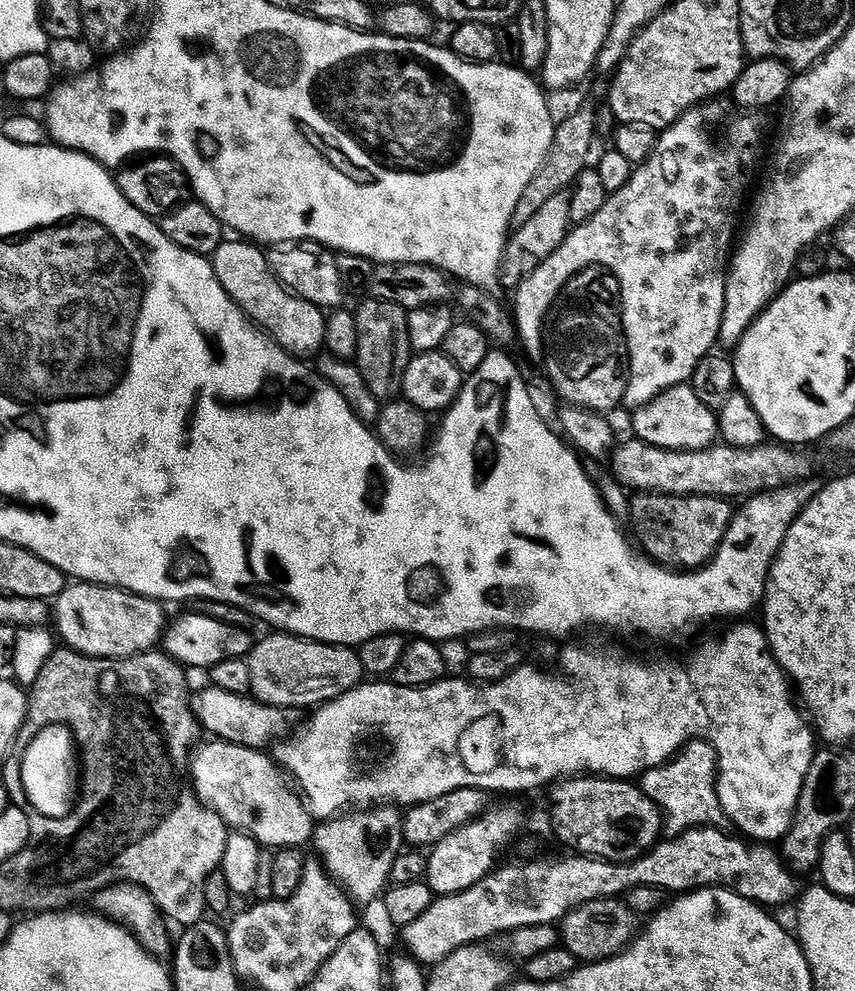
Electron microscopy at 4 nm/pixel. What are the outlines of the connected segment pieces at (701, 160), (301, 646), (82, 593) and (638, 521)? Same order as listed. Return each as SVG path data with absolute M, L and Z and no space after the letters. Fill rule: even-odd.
M704 102L695 108L689 108L669 128L663 129L659 133L656 147L652 149L651 156L633 171L628 184L617 192L611 193L608 201L598 210L598 214L594 214L594 218L590 218L584 224L575 225L558 246L558 250L554 250L545 260L541 260L534 271L529 272L524 281L517 284L514 289L514 295L516 295L514 323L518 333L518 340L519 343L524 343L524 348L528 351L529 358L536 360L539 356L541 359L545 355L544 334L548 317L552 308L556 305L556 299L563 292L564 287L568 285L568 281L580 273L583 268L603 268L612 273L613 277L618 281L618 303L624 317L624 339L628 342L628 385L624 391L624 404L627 407L630 406L629 409L632 410L651 404L657 396L670 391L672 388L687 385L691 381L698 362L702 362L702 358L706 358L708 353L717 347L720 339L730 257L733 255L734 241L738 236L738 228L736 232L736 211L743 206L744 195L748 192L748 183L751 182L752 175L756 172L756 163L760 160L760 143L764 140L764 132L760 129L759 118L756 117L759 115L749 114L744 110L732 112L733 105L731 103L728 103L729 105L716 103L720 102Z
M277 631L265 640L257 639L246 657L248 680L252 683L251 695L261 704L272 708L312 708L328 704L345 696L352 688L360 687L366 673L359 651L342 644L323 644Z
M72 582L54 601L54 632L59 639L60 636L64 639L61 641L67 647L84 656L118 661L136 658L153 651L163 641L170 624L170 616L168 620L164 608L161 601L151 600L121 588Z
M646 492L633 497L632 528L640 539L639 547L661 565L676 570L707 564L716 555L732 524L733 505L721 496Z

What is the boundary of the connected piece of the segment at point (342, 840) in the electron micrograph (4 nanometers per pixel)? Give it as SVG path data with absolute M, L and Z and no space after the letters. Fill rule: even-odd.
M396 806L373 808L376 808L373 812L356 810L333 818L321 823L314 832L314 845L316 844L321 858L324 859L323 867L327 875L337 885L343 886L353 901L361 900L364 904L370 903L376 895L377 899L389 887L390 866L394 866L394 858L405 847L401 809ZM352 814L353 816L348 816Z

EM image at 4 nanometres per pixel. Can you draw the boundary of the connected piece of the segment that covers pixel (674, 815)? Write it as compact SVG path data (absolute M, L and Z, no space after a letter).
M689 740L667 764L652 768L649 772L639 777L638 786L658 805L660 811L664 813L667 823L671 827L673 824L676 830L704 828L705 826L708 828L724 828L726 817L716 790L718 771L719 758L716 756L714 746L706 740Z

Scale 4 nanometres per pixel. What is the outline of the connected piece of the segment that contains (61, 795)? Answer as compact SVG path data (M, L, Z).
M59 722L49 723L47 728L39 729L36 736L28 744L24 752L24 765L20 768L20 780L24 783L24 792L28 800L37 808L41 817L49 821L61 820L73 811L74 801L78 796L78 745L73 737L72 730Z

